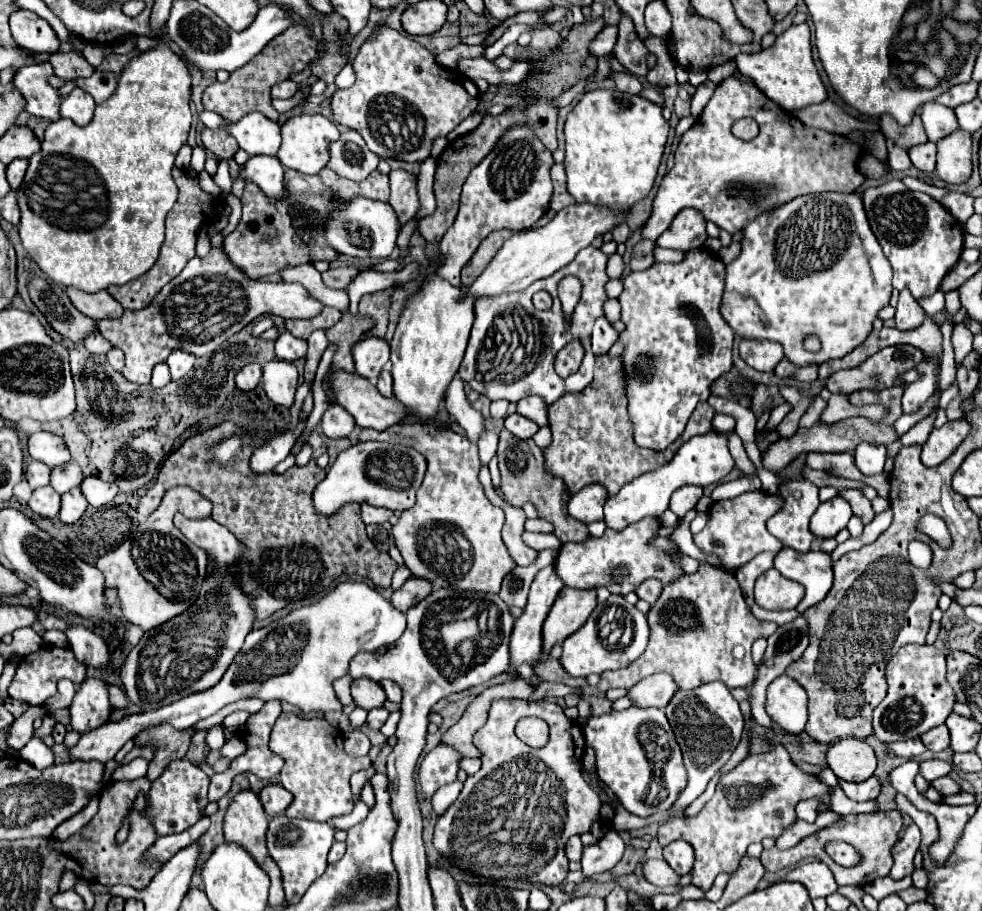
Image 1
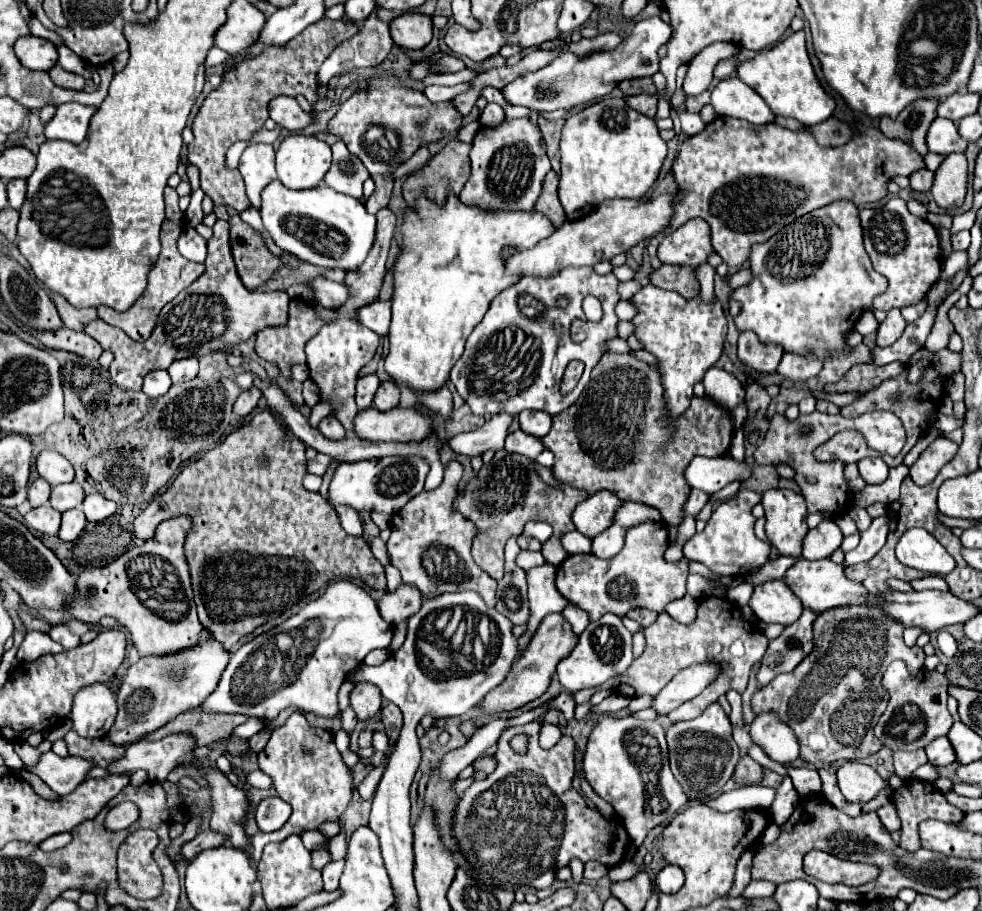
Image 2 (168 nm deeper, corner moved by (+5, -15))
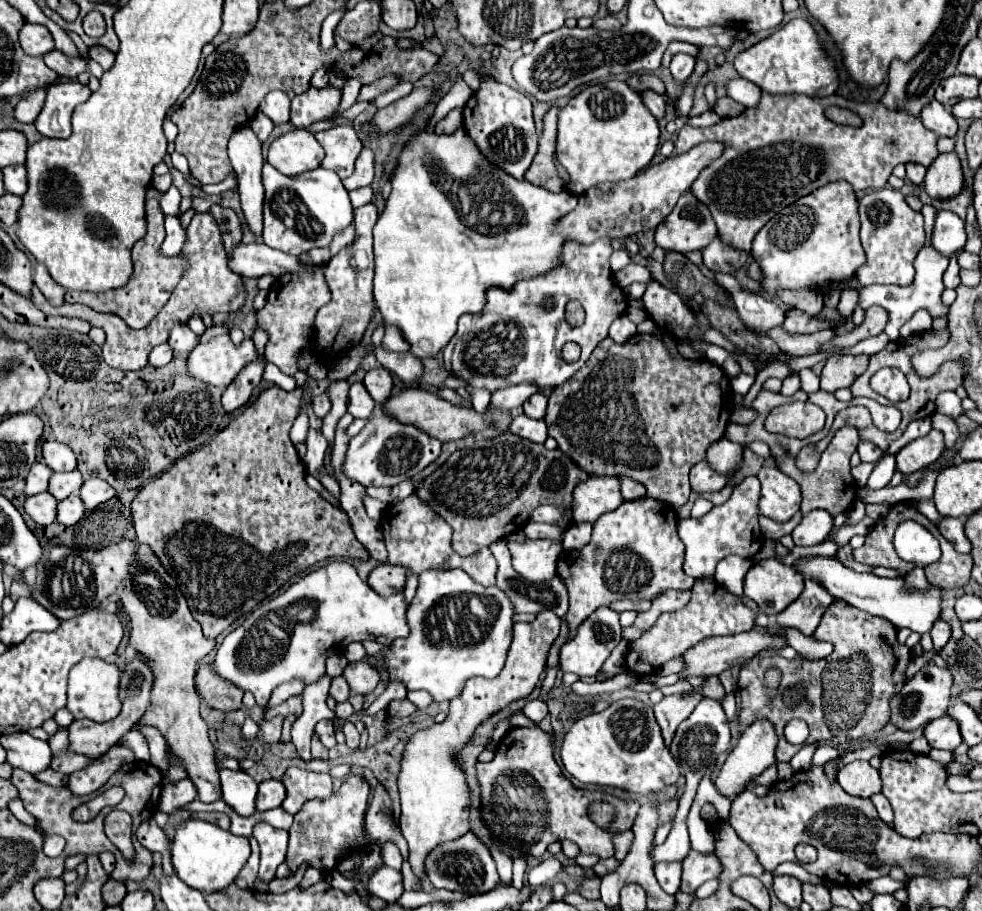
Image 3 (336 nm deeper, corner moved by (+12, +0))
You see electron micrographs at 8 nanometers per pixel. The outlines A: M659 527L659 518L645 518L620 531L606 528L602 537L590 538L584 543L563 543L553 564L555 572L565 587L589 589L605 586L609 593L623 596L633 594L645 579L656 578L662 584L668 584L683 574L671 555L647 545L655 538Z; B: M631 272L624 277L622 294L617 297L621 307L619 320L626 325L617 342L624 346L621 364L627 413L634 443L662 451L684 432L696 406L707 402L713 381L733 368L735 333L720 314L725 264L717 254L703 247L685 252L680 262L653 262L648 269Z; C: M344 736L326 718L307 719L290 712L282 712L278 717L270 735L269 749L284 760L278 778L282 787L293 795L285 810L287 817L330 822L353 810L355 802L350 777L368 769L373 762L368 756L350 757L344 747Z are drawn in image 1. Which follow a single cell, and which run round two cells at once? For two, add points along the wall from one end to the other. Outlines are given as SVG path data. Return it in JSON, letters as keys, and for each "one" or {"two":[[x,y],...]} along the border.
{"A":"one","B":"one","C":"one"}

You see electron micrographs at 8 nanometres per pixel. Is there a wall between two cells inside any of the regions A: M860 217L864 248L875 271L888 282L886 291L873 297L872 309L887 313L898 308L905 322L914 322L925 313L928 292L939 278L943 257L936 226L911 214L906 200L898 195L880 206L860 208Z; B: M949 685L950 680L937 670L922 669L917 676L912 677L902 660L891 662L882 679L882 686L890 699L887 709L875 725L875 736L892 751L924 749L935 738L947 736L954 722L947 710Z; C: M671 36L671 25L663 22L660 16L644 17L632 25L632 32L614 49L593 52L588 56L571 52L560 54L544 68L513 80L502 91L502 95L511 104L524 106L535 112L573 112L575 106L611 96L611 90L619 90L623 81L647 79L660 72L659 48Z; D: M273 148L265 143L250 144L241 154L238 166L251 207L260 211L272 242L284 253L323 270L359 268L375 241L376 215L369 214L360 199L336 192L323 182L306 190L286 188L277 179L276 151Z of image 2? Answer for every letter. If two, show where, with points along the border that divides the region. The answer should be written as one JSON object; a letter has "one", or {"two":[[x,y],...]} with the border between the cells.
{"A":{"two":[[927,295],[925,294],[916,303],[905,305],[900,309]]},"B":"one","C":"one","D":{"two":[[276,179],[271,181],[261,191],[260,210]]}}

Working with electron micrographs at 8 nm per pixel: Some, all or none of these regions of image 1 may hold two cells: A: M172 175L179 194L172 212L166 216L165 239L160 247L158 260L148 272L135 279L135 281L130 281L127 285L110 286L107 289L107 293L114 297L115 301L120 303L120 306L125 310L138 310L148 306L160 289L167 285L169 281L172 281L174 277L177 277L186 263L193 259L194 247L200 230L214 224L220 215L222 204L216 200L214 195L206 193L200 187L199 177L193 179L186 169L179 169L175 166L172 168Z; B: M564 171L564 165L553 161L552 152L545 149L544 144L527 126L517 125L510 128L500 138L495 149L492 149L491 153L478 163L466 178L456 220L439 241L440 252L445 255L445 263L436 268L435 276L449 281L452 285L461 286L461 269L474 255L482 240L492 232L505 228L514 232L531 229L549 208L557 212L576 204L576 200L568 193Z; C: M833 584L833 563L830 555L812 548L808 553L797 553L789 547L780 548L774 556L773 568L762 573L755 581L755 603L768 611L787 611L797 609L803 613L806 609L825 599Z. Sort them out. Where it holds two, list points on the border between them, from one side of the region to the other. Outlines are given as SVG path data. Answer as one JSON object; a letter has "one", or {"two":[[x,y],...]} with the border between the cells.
{"A":"one","B":{"two":[[554,162],[550,168],[552,194],[549,207]]},"C":{"two":[[772,568],[775,568],[787,578],[796,580],[804,587],[804,594],[797,608]]}}

